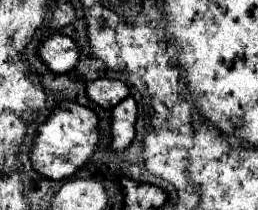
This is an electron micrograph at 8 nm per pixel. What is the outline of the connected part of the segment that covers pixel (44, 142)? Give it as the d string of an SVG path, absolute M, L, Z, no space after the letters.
M62 103L58 109L54 109L50 119L38 129L38 137L34 139L30 159L38 173L42 173L48 179L62 181L84 167L84 163L96 153L98 141L98 115L92 109L82 107L78 103Z

